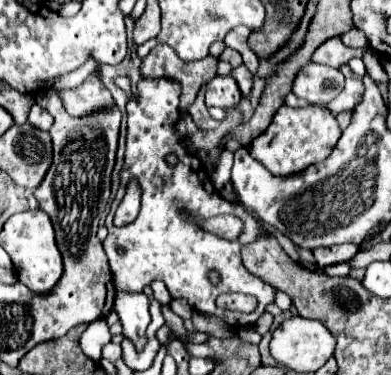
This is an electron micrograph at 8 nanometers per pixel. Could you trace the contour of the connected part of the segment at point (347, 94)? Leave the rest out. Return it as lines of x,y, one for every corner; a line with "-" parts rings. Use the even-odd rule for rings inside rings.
350,77
350,79
346,79
342,93
338,97
334,97
334,101
330,101
328,109
334,111
334,115
338,115
340,111
352,111
358,105
358,101
362,99
362,93
364,93
364,83
356,77

